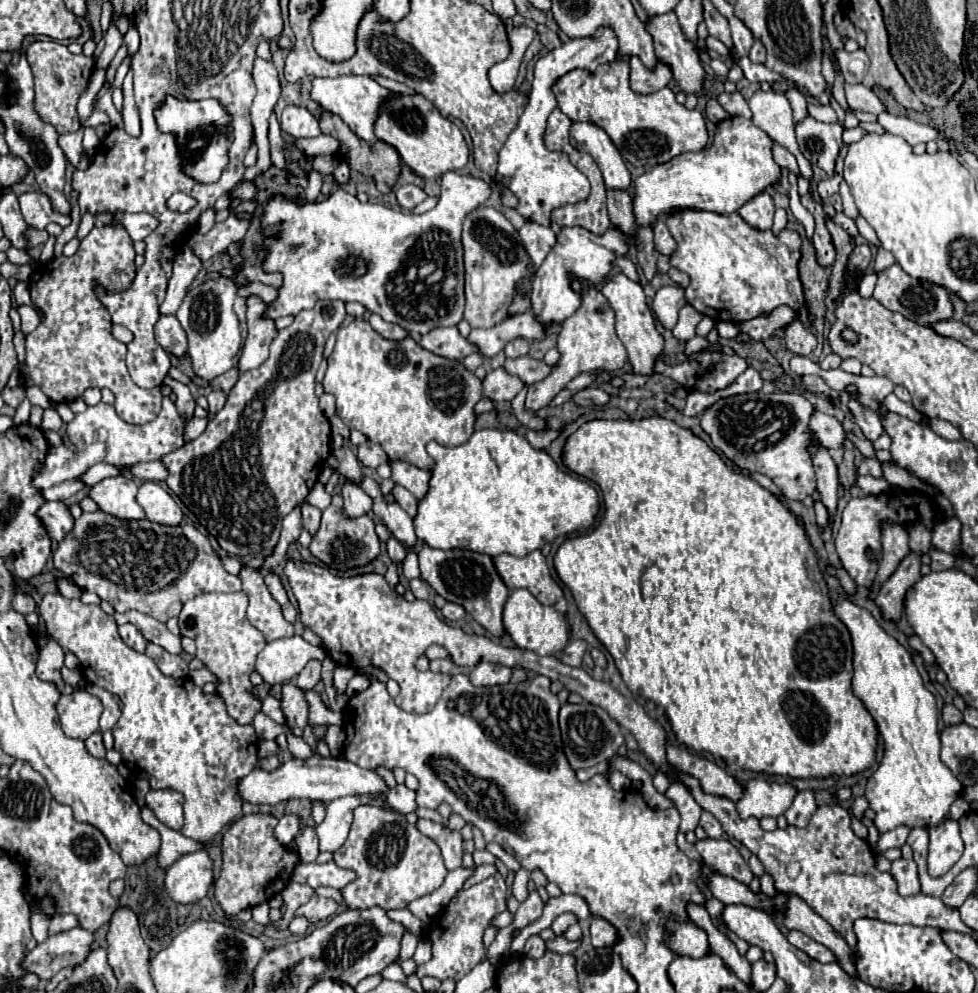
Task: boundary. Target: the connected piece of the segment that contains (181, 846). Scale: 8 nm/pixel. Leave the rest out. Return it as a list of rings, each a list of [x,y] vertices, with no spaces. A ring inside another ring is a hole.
[[[142,806],[140,808],[140,814],[142,814],[142,820],[146,824],[150,824],[152,828],[156,828],[160,832],[160,838],[162,838],[162,846],[160,846],[160,852],[158,852],[158,866],[162,870],[170,868],[180,856],[188,854],[188,852],[196,852],[202,848],[200,842],[192,840],[192,838],[186,838],[182,832],[178,830],[172,830],[172,828],[166,828],[160,820],[156,820],[156,816],[150,812],[150,808]]]

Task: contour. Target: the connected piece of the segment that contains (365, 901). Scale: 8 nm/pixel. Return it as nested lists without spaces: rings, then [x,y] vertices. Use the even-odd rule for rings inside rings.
[[[358,806],[354,810],[352,830],[346,842],[334,852],[334,862],[342,868],[350,868],[358,874],[356,882],[342,888],[344,902],[348,908],[406,908],[408,902],[422,898],[446,878],[446,866],[440,856],[440,848],[418,832],[416,824],[406,822],[404,814],[376,808]]]

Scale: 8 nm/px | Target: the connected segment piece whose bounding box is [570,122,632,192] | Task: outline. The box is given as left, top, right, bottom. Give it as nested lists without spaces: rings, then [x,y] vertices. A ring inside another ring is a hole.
[[[576,122],[570,128],[570,142],[578,150],[588,152],[596,160],[596,164],[602,170],[606,188],[624,190],[624,192],[630,188],[630,182],[632,182],[630,172],[620,152],[616,150],[616,146],[612,144],[612,140],[602,128],[598,128],[592,122]]]

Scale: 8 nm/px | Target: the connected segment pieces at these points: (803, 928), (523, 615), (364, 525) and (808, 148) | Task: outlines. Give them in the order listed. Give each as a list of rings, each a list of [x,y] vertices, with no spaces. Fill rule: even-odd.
[[[790,896],[786,908],[788,910],[784,916],[784,926],[788,930],[800,930],[800,932],[808,934],[812,940],[824,944],[826,948],[830,948],[834,952],[836,962],[840,964],[840,968],[844,972],[850,972],[850,976],[858,976],[858,972],[854,968],[854,950],[846,944],[846,940],[842,940],[842,936],[838,936],[838,932],[826,920],[822,920],[798,896]]]
[[[518,588],[518,590],[510,592],[510,596],[506,600],[506,606],[504,606],[504,628],[506,628],[508,636],[516,642],[518,648],[532,650],[540,656],[556,656],[570,640],[570,630],[568,630],[566,616],[556,612],[554,606],[540,604],[524,588]]]
[[[334,494],[332,504],[322,512],[320,530],[312,538],[310,552],[322,560],[326,566],[336,570],[348,570],[352,566],[364,566],[370,560],[374,560],[380,552],[380,540],[374,532],[374,522],[370,516],[362,516],[356,520],[350,520],[342,514],[342,496]]]
[[[806,116],[802,122],[796,124],[796,138],[798,146],[806,160],[810,160],[826,172],[834,174],[834,162],[842,148],[842,124],[824,124]]]

